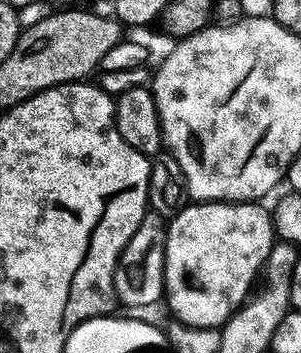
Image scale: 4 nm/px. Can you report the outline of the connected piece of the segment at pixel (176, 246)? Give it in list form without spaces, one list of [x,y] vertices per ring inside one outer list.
[[[196,201],[167,224],[166,253],[164,254],[164,295],[175,318],[188,327],[223,328],[228,318],[239,311],[249,298],[248,290],[268,262],[274,242],[272,216],[256,201],[226,203],[223,201]]]

